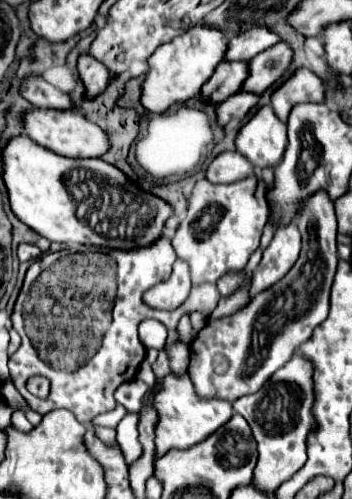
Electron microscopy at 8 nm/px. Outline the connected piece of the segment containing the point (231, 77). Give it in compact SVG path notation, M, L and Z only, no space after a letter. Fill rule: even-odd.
M222 62L214 70L212 78L202 86L200 96L208 104L220 104L240 90L246 76L248 76L248 62Z

